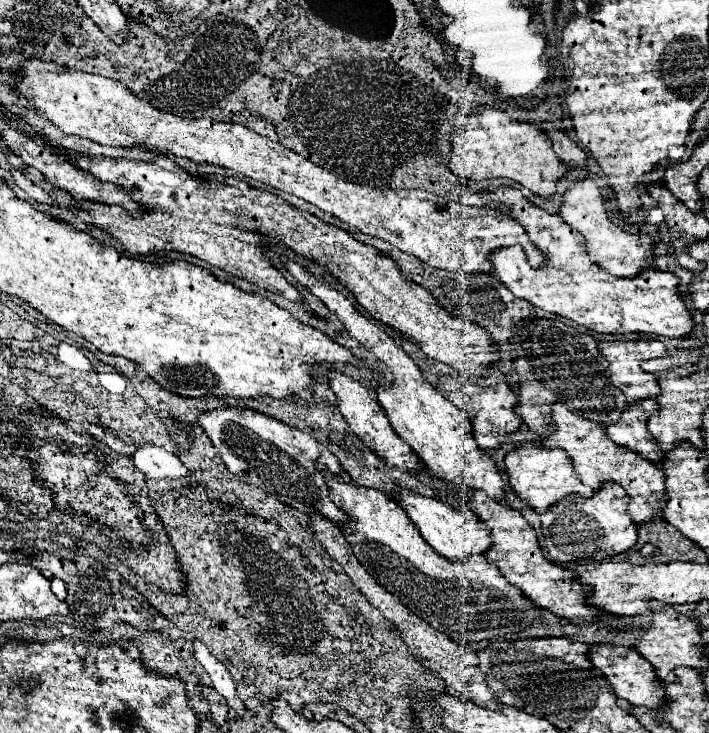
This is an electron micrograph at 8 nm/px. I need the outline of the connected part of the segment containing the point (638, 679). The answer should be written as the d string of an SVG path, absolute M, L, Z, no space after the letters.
M609 644L591 646L591 662L595 664L595 668L605 672L605 678L611 684L611 688L615 690L617 698L627 700L631 706L663 708L663 704L665 704L663 682L657 678L655 668L643 656L639 656L635 650L623 648L623 646L609 646Z

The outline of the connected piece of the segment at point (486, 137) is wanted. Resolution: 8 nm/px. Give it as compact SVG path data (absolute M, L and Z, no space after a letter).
M479 108L471 116L457 120L449 168L457 176L471 180L509 178L541 198L551 198L557 192L557 182L569 172L541 128L509 120L499 108Z

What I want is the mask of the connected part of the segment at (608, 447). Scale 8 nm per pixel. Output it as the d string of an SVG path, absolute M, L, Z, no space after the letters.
M557 404L553 408L553 420L555 420L557 432L543 438L539 442L539 446L563 448L565 452L569 452L569 456L573 458L577 476L581 478L581 482L585 486L589 486L595 492L601 490L603 484L607 484L607 482L617 482L619 486L623 486L623 490L627 492L627 496L633 502L629 508L629 514L633 516L635 524L649 524L649 522L661 518L661 510L667 504L667 494L665 494L665 474L659 464L649 462L649 460L641 458L639 454L631 452L629 448L615 444L607 436L603 424L585 420L585 418L569 412L565 404Z

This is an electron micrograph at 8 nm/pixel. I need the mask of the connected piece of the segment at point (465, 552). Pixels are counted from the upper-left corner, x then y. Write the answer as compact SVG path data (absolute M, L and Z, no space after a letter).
M403 492L397 502L407 512L411 522L419 528L429 546L447 560L467 560L473 554L485 554L491 546L491 530L481 520L477 520L471 510L455 510L441 500L419 496L413 492Z

